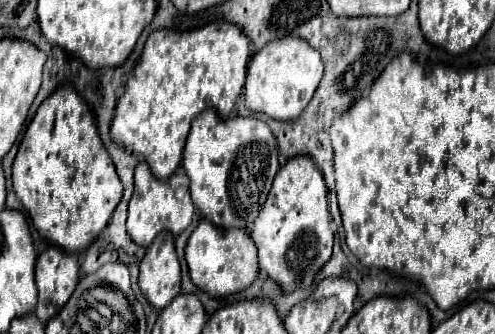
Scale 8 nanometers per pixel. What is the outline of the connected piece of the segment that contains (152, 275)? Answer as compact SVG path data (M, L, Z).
M159 234L153 240L153 244L147 248L145 258L141 260L141 266L139 266L139 288L155 310L163 310L181 292L181 268L175 252L173 234Z

